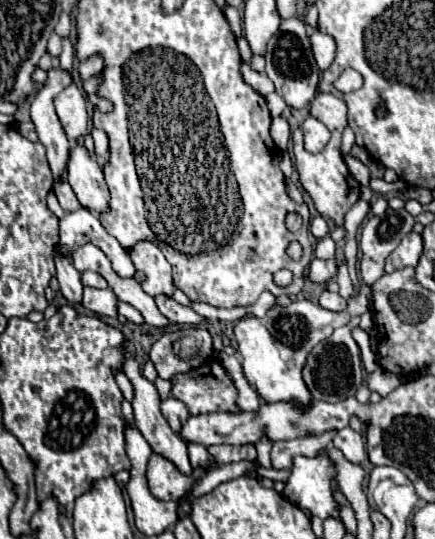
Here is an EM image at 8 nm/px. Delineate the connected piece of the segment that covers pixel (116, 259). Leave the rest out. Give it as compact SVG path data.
M77 208L73 212L67 212L59 220L59 238L61 238L61 246L65 248L67 256L73 248L79 248L81 244L91 242L105 252L105 256L113 264L113 270L121 278L135 276L135 266L129 258L129 252L121 248L119 242L111 234L107 234L107 230L101 226L99 218L91 210Z

